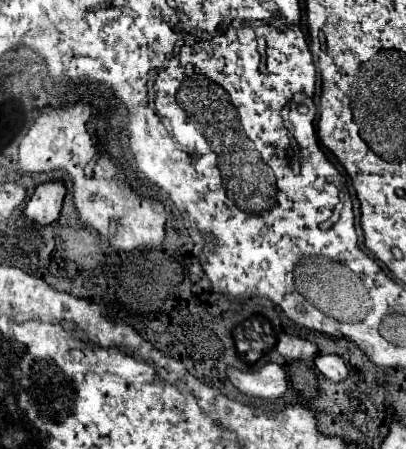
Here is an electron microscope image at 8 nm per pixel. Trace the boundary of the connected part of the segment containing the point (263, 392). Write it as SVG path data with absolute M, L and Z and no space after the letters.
M266 364L258 372L240 372L228 368L228 378L240 392L266 400L280 398L288 388L286 372L278 364Z

